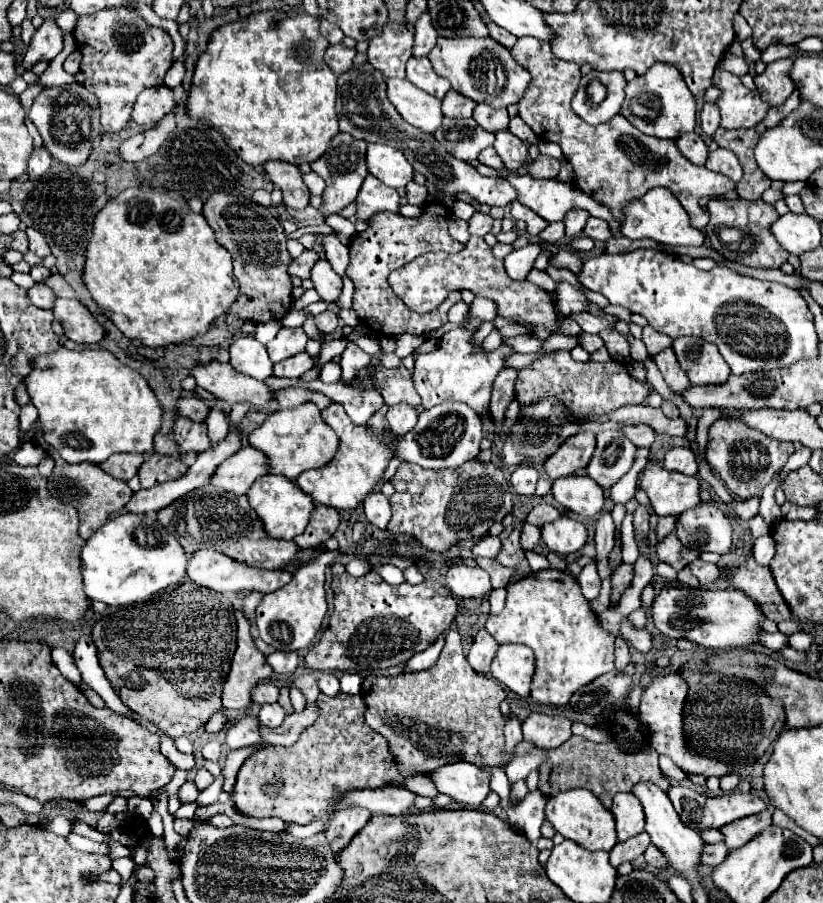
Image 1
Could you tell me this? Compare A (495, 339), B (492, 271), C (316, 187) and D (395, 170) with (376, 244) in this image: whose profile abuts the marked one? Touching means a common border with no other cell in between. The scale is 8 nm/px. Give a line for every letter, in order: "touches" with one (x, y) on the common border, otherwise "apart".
A: apart
B: touches (408, 263)
C: apart
D: apart

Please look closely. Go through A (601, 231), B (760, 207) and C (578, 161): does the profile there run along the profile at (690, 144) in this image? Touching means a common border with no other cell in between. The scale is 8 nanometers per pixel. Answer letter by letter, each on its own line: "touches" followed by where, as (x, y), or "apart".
A: apart
B: apart
C: touches (685, 156)

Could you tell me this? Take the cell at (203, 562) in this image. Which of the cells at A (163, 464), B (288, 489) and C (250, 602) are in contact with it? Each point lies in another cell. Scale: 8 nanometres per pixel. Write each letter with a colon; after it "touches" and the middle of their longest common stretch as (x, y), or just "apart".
A: apart
B: apart
C: touches (253, 592)

